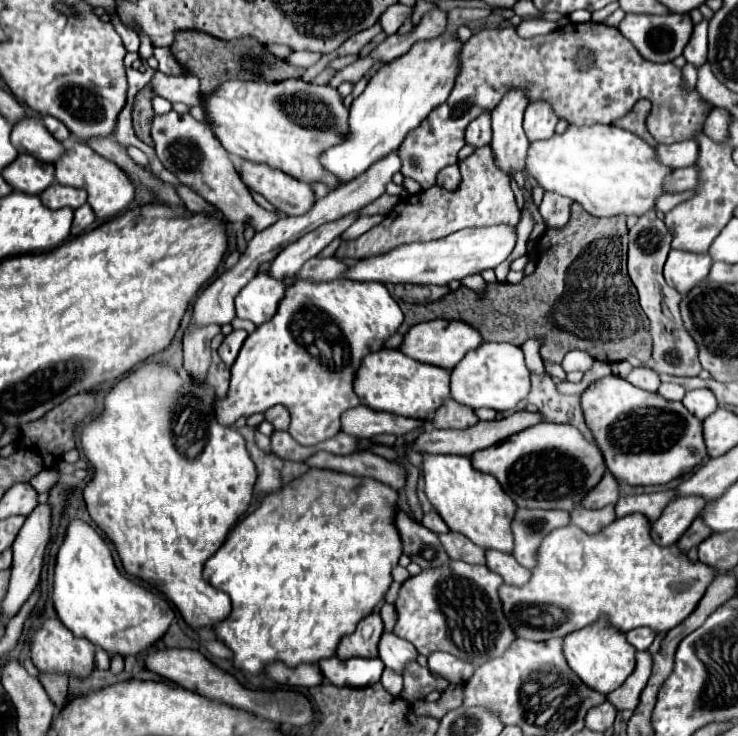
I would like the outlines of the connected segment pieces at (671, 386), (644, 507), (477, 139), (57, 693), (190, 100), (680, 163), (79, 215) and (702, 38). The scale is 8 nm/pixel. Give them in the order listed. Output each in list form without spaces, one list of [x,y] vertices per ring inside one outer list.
[[[662,383],[660,387],[658,387],[658,393],[664,397],[664,399],[670,399],[670,401],[682,401],[682,397],[684,397],[684,387],[680,387],[680,385],[676,385],[676,383]]]
[[[674,489],[658,491],[658,493],[646,493],[646,495],[620,497],[616,503],[616,515],[624,517],[630,513],[644,513],[654,523],[672,499],[674,499]]]
[[[484,111],[478,119],[474,119],[466,129],[466,143],[472,147],[484,147],[490,143],[490,111]]]
[[[40,673],[40,683],[44,685],[46,693],[56,705],[56,713],[62,713],[66,709],[68,694],[68,675],[44,675]]]
[[[160,71],[154,73],[150,85],[154,87],[154,91],[168,99],[170,103],[186,103],[186,105],[198,105],[202,103],[200,99],[200,83],[198,77],[188,75],[188,77],[178,77],[178,75],[164,75]]]
[[[682,141],[682,143],[674,143],[674,145],[658,145],[656,153],[658,153],[660,161],[672,169],[690,167],[698,159],[698,143]]]
[[[82,205],[74,211],[74,221],[72,221],[72,235],[80,235],[82,231],[86,231],[92,223],[94,223],[94,211],[90,205]]]
[[[702,21],[694,27],[692,39],[684,49],[686,61],[694,63],[696,67],[706,63],[706,47],[708,47],[708,21]]]

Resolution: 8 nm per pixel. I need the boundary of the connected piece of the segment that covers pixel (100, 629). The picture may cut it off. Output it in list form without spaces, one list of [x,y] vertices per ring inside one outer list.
[[[80,519],[70,523],[58,551],[54,567],[54,607],[62,625],[76,637],[88,639],[108,655],[122,657],[138,655],[152,647],[174,619],[170,603],[134,579],[126,579],[116,567],[108,543],[92,525]]]

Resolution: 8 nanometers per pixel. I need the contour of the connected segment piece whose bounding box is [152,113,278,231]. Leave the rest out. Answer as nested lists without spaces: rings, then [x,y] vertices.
[[[180,113],[156,115],[152,123],[152,139],[156,143],[160,163],[168,171],[172,171],[180,179],[180,183],[184,183],[202,199],[206,199],[210,205],[214,205],[218,211],[222,211],[226,221],[248,223],[254,231],[262,231],[278,221],[276,213],[258,207],[258,203],[252,199],[230,155],[226,153],[226,149],[222,147],[222,143],[216,139],[216,135],[208,125],[196,121],[192,115],[180,115]]]

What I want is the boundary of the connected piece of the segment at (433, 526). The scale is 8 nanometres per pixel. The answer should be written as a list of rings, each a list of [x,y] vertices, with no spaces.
[[[436,511],[426,513],[426,515],[424,515],[424,519],[422,519],[422,525],[424,525],[424,527],[428,527],[428,529],[430,529],[432,533],[436,533],[436,535],[440,535],[440,533],[446,533],[446,531],[448,531],[446,523],[442,521],[442,517],[440,517]]]

